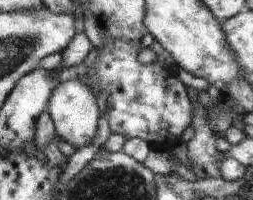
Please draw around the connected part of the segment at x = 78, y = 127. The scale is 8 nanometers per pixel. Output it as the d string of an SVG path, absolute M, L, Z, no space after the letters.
M70 78L57 84L57 88L53 90L52 98L49 98L48 114L51 116L56 134L60 136L61 141L73 144L76 150L93 142L93 138L97 134L99 106L95 102L95 96L79 79Z

